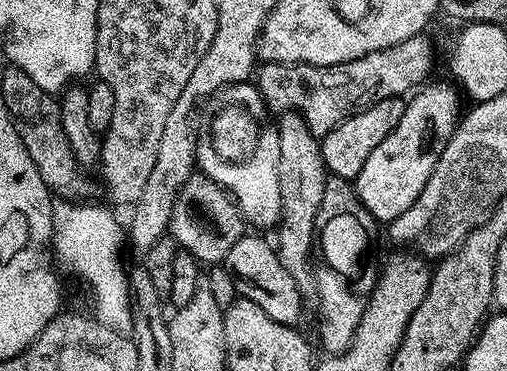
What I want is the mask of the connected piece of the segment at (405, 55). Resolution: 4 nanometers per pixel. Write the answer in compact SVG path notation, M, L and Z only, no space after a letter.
M428 35L412 36L407 42L399 42L395 46L387 46L387 50L375 50L371 54L363 54L363 58L355 58L351 62L343 62L335 66L315 66L314 64L270 64L260 65L255 76L257 89L265 99L265 107L270 113L297 112L306 120L310 132L316 138L326 136L339 122L367 110L375 102L383 102L383 98L392 96L404 97L412 93L418 86L430 79L429 71L433 68L433 44Z

